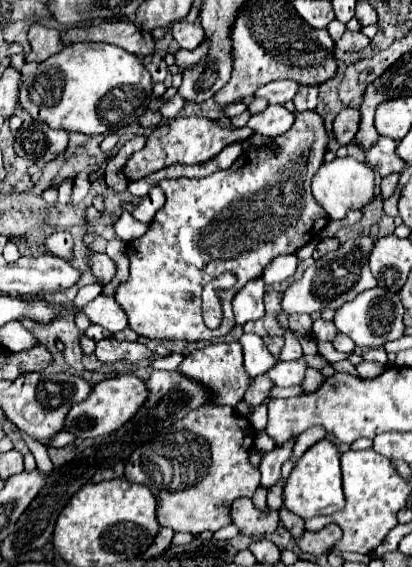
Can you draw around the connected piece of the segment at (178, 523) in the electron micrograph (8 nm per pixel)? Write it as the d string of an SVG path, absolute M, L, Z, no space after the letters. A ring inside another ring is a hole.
M229 406L195 408L153 440L137 448L125 462L125 478L147 486L157 498L157 522L175 532L215 532L231 524L229 508L239 496L253 496L261 474L249 464L255 428L249 418Z

